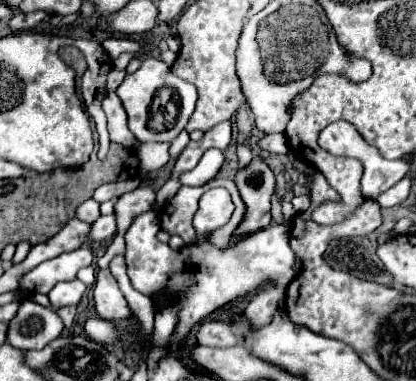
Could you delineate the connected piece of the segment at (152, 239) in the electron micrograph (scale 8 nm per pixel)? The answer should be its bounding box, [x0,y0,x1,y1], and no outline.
[125,211,295,347]

